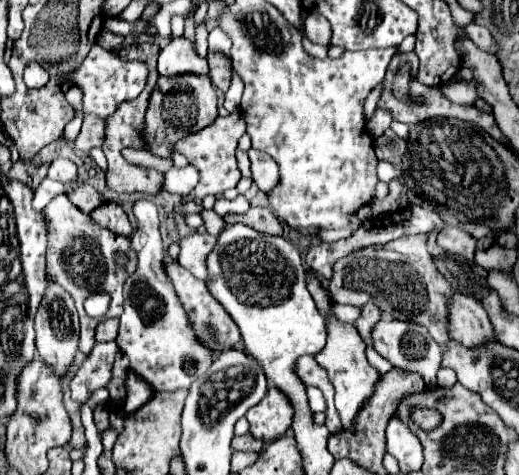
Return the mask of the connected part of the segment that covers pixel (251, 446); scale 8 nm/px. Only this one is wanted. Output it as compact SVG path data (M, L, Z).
M244 434L244 436L236 436L234 438L234 444L232 444L232 448L234 450L256 450L256 452L260 452L262 450L262 442L260 440L256 440L256 438L252 438L250 434Z

